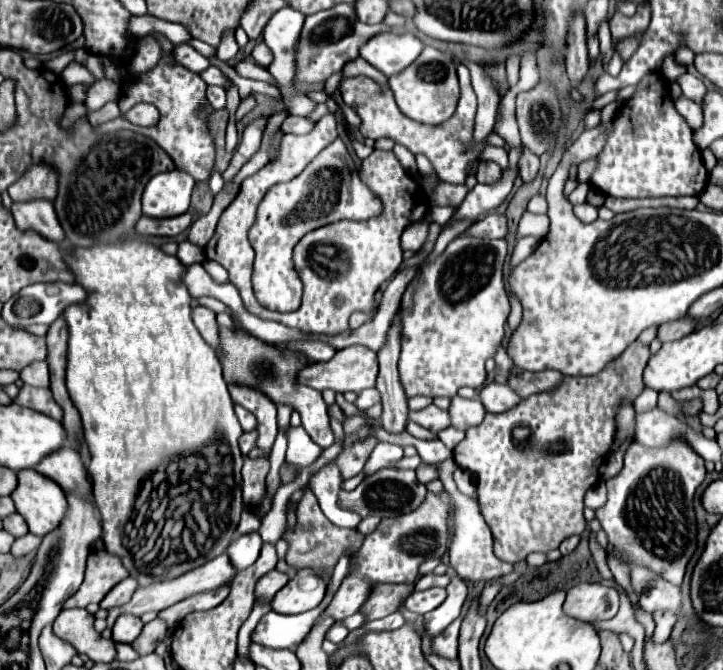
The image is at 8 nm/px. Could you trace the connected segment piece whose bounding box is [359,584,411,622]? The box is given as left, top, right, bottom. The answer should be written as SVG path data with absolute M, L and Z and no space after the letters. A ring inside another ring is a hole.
M375 584L375 588L371 588L371 596L369 596L367 604L363 604L363 608L359 612L363 612L363 616L367 616L367 622L385 618L397 610L399 602L405 600L409 596L409 592L411 592L411 584L409 586Z

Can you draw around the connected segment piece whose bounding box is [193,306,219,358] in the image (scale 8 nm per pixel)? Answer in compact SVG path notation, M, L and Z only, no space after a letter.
M195 306L193 322L195 322L197 330L201 332L203 340L217 352L217 358L219 358L219 326L215 322L215 312L205 306Z

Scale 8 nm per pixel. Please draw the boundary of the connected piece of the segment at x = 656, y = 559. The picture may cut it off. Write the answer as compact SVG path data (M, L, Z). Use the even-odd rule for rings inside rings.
M631 440L623 458L625 466L621 474L607 480L607 504L597 510L597 518L607 532L609 542L631 556L635 564L647 566L655 574L663 576L667 582L681 586L687 562L697 548L693 494L695 488L705 480L705 462L689 444L683 444L683 440L671 440L671 444L665 444L663 448L643 448L643 444Z

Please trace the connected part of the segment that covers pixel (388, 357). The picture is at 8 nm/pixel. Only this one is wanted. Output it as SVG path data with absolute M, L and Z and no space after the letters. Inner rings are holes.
M395 316L395 324L391 324L391 332L387 332L387 344L377 352L379 360L379 376L375 388L383 398L383 416L381 424L389 434L401 434L407 426L407 396L399 382L399 316Z

